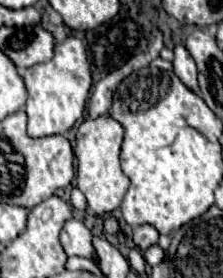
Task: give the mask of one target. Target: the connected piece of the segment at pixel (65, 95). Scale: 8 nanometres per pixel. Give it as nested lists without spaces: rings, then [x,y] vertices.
[[[67,37],[63,43],[55,45],[55,55],[51,61],[25,69],[23,81],[27,87],[27,135],[37,139],[67,133],[83,117],[85,101],[91,89],[91,71],[85,45],[75,37]]]

